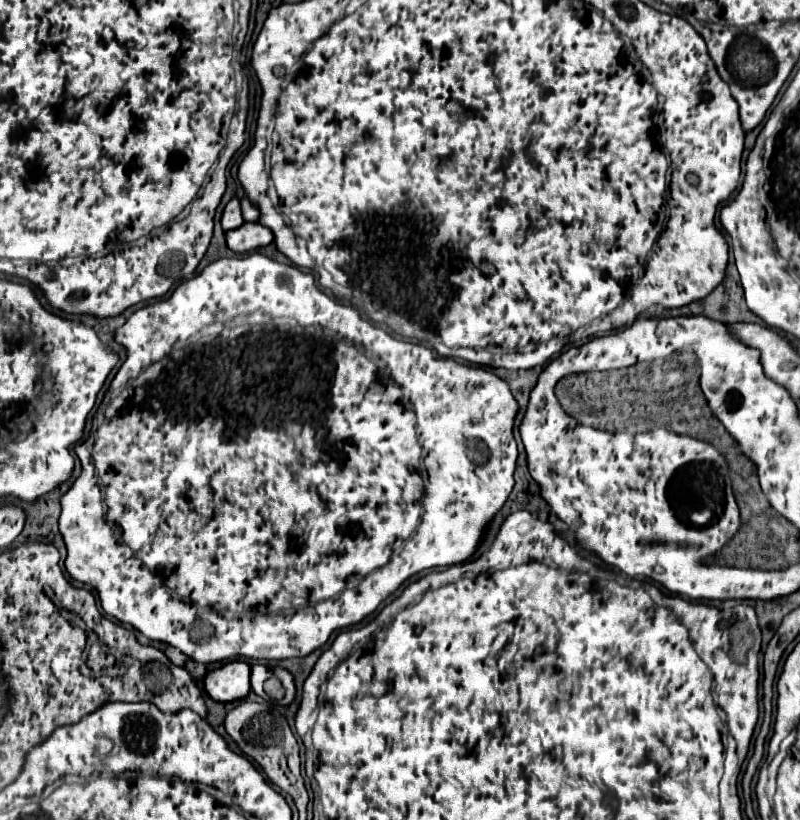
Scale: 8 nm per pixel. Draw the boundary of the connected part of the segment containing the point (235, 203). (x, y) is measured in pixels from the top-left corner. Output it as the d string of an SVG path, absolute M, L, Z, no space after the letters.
M231 198L223 210L223 218L221 218L221 224L223 224L223 230L233 230L233 228L239 228L243 224L243 212L241 212L241 200L239 198Z

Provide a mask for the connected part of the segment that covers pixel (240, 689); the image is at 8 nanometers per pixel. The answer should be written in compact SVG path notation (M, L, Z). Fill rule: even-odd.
M243 660L227 662L207 672L207 676L203 678L203 688L217 702L231 702L245 698L247 692L251 690L249 672L251 668Z

